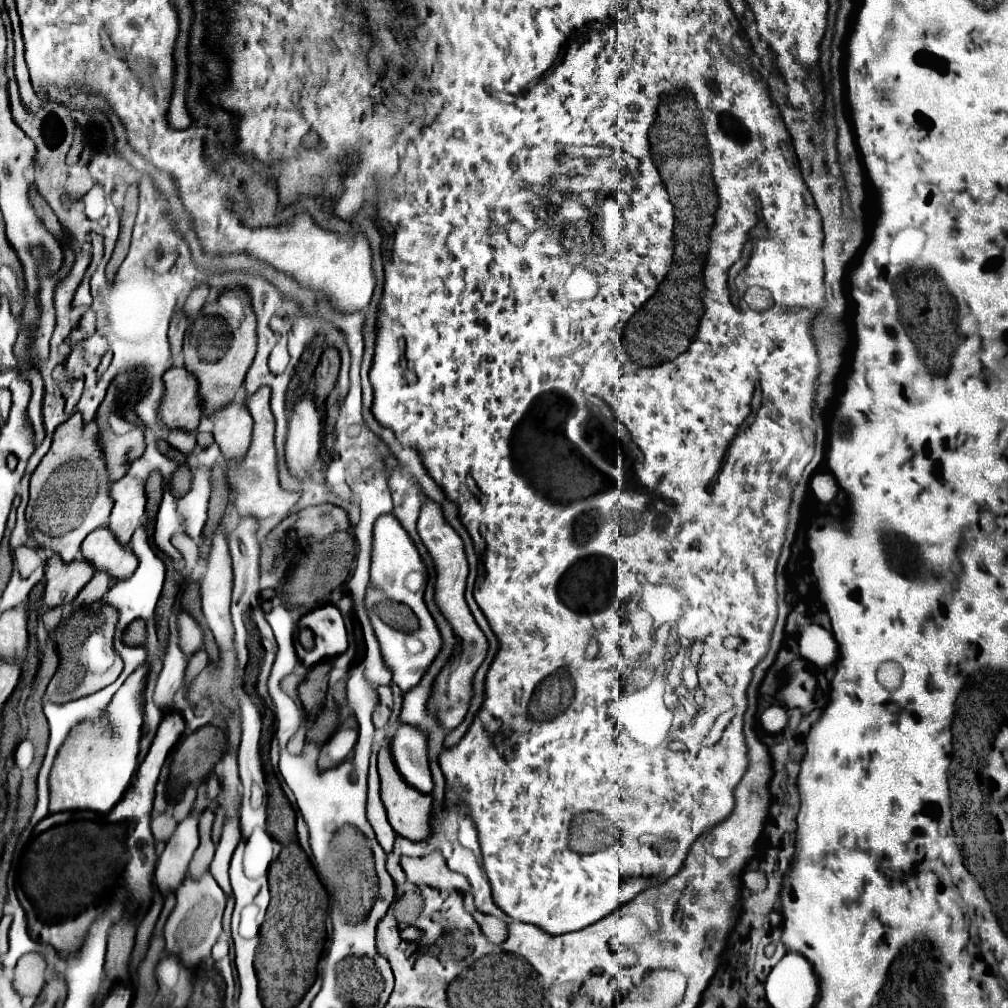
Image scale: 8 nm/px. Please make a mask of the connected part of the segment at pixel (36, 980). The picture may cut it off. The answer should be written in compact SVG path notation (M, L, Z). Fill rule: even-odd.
M27 953L17 961L15 967L15 981L13 985L25 999L37 997L45 985L45 973L47 973L47 961L41 953Z

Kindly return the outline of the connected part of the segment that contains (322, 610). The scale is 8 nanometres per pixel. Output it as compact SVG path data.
M323 605L301 617L299 627L313 631L313 649L309 651L307 665L315 665L321 659L341 655L347 649L347 629L341 611L335 605Z

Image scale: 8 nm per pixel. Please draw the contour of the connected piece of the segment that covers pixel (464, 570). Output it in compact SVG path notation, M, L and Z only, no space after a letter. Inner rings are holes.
M431 499L423 501L417 531L419 531L425 547L429 549L429 553L435 561L435 567L437 567L435 599L437 599L443 615L447 617L447 621L453 625L455 635L459 637L459 651L455 653L455 659L451 659L443 667L443 671L439 673L439 677L435 679L435 685L433 685L433 707L437 707L441 711L441 725L447 731L451 731L467 715L467 709L469 709L469 703L473 697L473 675L477 673L477 669L485 661L489 643L487 643L487 637L483 635L483 631L479 629L477 621L473 619L473 615L467 607L467 601L465 601L465 585L467 585L467 575L469 575L465 545L463 545L461 537L457 535L457 531L445 521L443 511L435 501L431 501Z

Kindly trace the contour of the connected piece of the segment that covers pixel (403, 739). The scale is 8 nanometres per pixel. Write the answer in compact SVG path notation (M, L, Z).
M399 725L391 739L391 751L405 781L423 793L431 793L433 777L427 759L427 735L413 725Z

